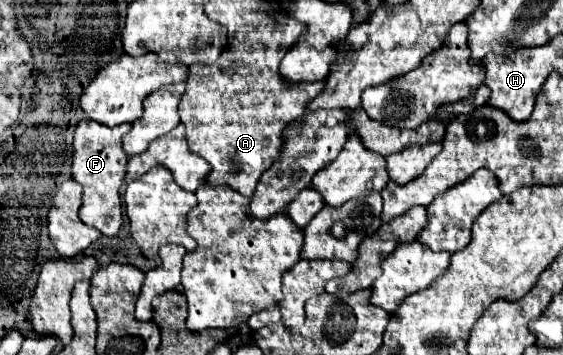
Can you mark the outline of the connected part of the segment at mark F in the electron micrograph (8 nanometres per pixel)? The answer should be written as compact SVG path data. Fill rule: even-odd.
M81 121L75 129L75 143L73 143L73 165L71 175L83 187L83 205L79 209L79 217L85 225L99 229L107 237L115 237L121 221L121 185L125 177L128 156L121 147L121 137L127 133L131 125L117 125L105 127L93 121Z

